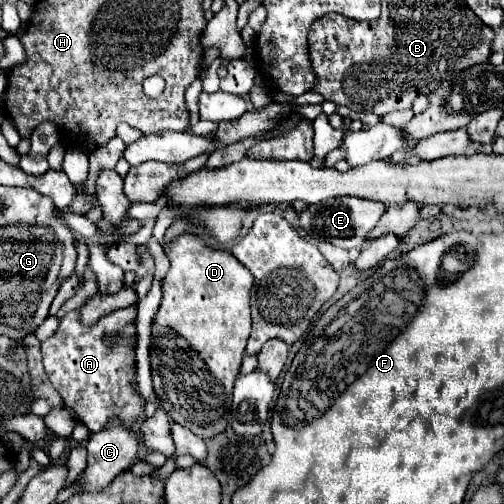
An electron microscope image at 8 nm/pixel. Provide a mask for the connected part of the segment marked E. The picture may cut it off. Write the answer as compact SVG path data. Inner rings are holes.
M338 196L338 198L332 198L332 200L324 200L320 204L308 204L298 214L298 222L300 222L300 228L304 228L312 238L326 240L326 242L340 246L344 250L352 250L352 248L364 246L366 234L376 226L376 222L384 214L384 210L386 210L384 204L376 204L372 200Z

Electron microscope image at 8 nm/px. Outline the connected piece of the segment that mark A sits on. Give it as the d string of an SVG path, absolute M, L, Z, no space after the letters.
M128 306L92 326L80 324L78 312L68 312L56 334L42 342L50 382L92 434L104 430L112 418L122 418L132 428L144 416L144 400L136 394L136 336L136 306Z

